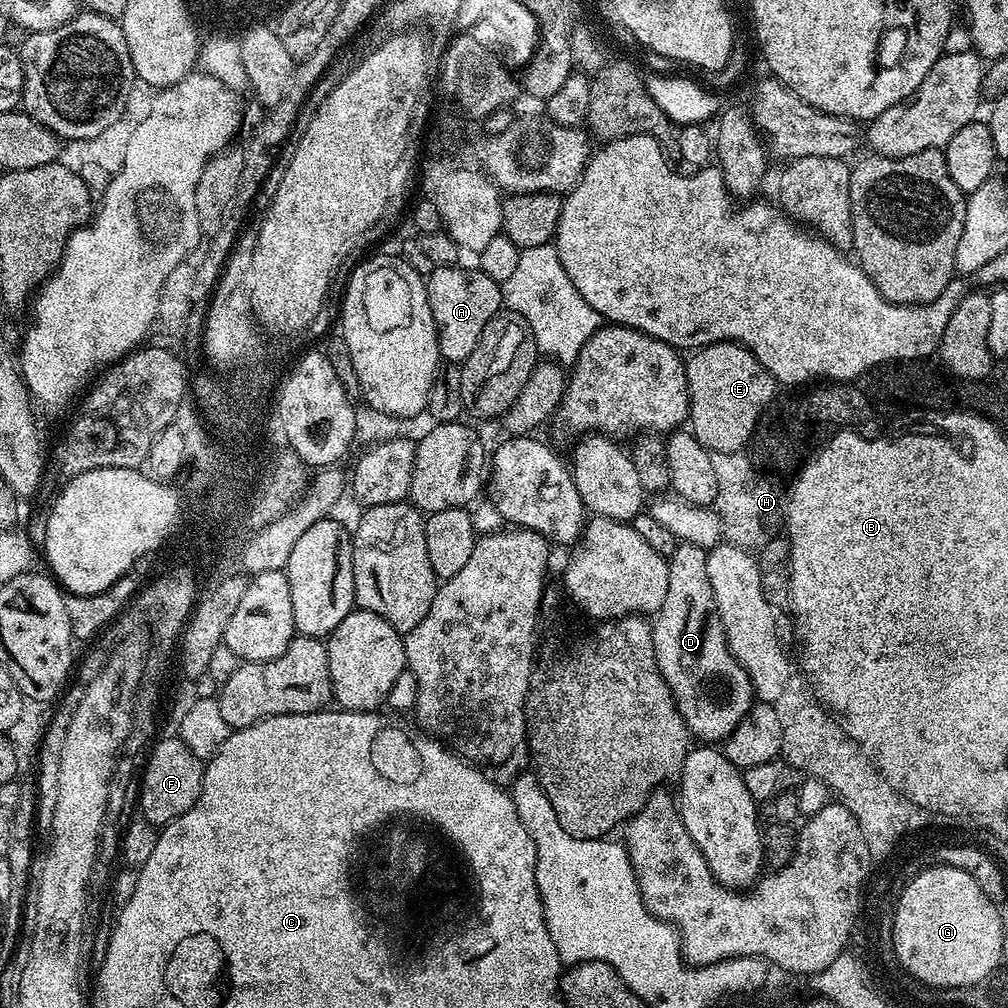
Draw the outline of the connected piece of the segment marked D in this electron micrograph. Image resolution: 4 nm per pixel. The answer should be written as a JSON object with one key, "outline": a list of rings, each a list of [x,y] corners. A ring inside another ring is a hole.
{"outline":[[[677,543],[672,555],[667,557],[668,585],[662,606],[654,613],[652,641],[656,651],[656,661],[662,678],[670,686],[684,724],[693,737],[700,742],[723,742],[738,726],[754,703],[754,689],[744,667],[728,648],[728,636],[724,633],[724,621],[716,611],[716,595],[710,586],[710,574],[706,574],[708,552],[693,544]]]}

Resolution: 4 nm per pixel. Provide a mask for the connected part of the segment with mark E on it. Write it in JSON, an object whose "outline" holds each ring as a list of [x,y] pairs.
{"outline":[[[731,340],[705,344],[687,357],[684,373],[688,383],[690,431],[703,448],[713,454],[727,454],[741,442],[753,439],[756,423],[766,402],[776,393],[778,381],[744,345]]]}

